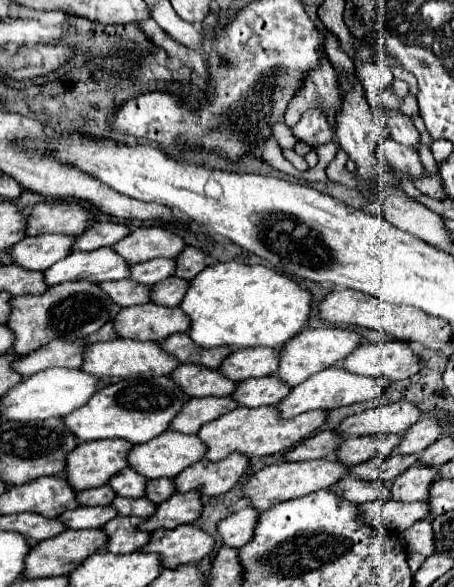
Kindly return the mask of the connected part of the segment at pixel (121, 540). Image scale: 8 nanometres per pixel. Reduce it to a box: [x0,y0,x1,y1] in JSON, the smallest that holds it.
[104,515,152,553]

